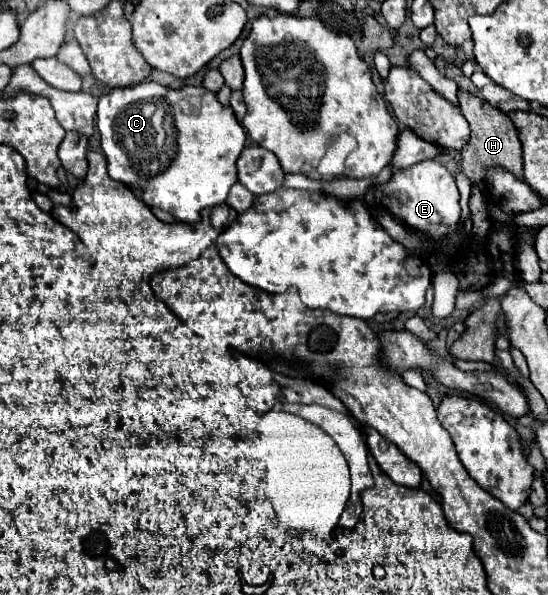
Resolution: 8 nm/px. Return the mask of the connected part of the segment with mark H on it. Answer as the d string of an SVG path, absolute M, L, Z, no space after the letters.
M458 90L458 106L464 114L464 118L470 122L470 142L464 148L464 152L460 154L460 162L458 162L458 170L468 176L470 182L480 182L484 178L484 170L488 166L502 166L508 172L516 174L516 178L522 178L522 146L518 140L518 132L512 124L512 120L508 118L508 114L504 114L500 108L488 104L486 100L466 92L466 90Z

